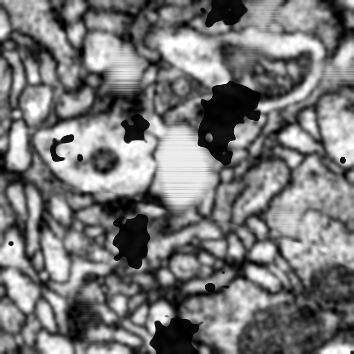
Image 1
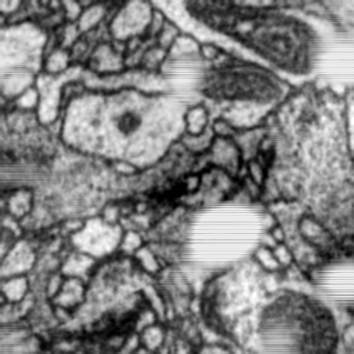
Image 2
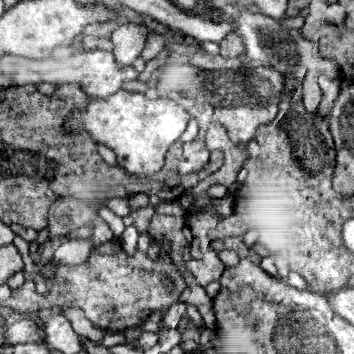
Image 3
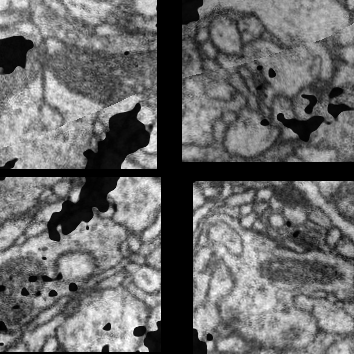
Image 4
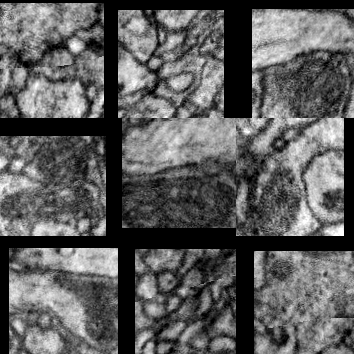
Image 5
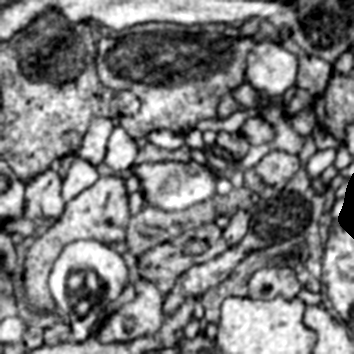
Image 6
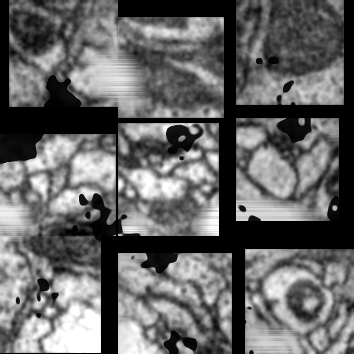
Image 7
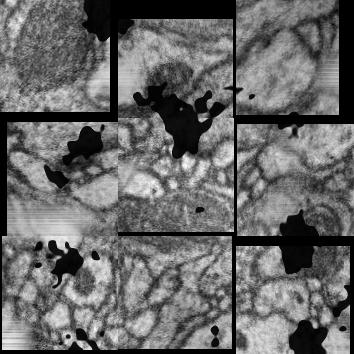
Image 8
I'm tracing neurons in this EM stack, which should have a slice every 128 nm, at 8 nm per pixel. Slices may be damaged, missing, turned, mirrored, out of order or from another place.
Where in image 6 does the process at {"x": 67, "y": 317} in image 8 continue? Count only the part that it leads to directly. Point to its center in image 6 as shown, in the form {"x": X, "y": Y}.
{"x": 11, "y": 330}

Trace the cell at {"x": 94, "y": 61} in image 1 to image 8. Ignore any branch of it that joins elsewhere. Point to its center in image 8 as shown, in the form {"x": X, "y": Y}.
{"x": 273, "y": 76}

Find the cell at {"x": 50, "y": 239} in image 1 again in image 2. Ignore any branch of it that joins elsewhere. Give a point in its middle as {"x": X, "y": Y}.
{"x": 98, "y": 240}

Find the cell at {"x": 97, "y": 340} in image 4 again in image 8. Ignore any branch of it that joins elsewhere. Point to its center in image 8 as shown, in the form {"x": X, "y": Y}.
{"x": 138, "y": 285}

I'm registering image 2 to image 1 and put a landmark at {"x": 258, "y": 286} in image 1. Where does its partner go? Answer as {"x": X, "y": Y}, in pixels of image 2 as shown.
{"x": 272, "y": 285}

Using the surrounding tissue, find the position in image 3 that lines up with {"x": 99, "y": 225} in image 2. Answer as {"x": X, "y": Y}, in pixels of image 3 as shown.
{"x": 95, "y": 220}

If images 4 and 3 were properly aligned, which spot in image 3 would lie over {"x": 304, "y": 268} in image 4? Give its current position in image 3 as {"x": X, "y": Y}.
{"x": 73, "y": 264}

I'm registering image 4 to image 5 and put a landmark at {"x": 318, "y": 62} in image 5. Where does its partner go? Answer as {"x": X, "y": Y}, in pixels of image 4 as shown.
{"x": 15, "y": 26}

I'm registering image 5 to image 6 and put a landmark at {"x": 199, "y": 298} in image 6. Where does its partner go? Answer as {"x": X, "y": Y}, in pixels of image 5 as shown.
{"x": 217, "y": 90}

